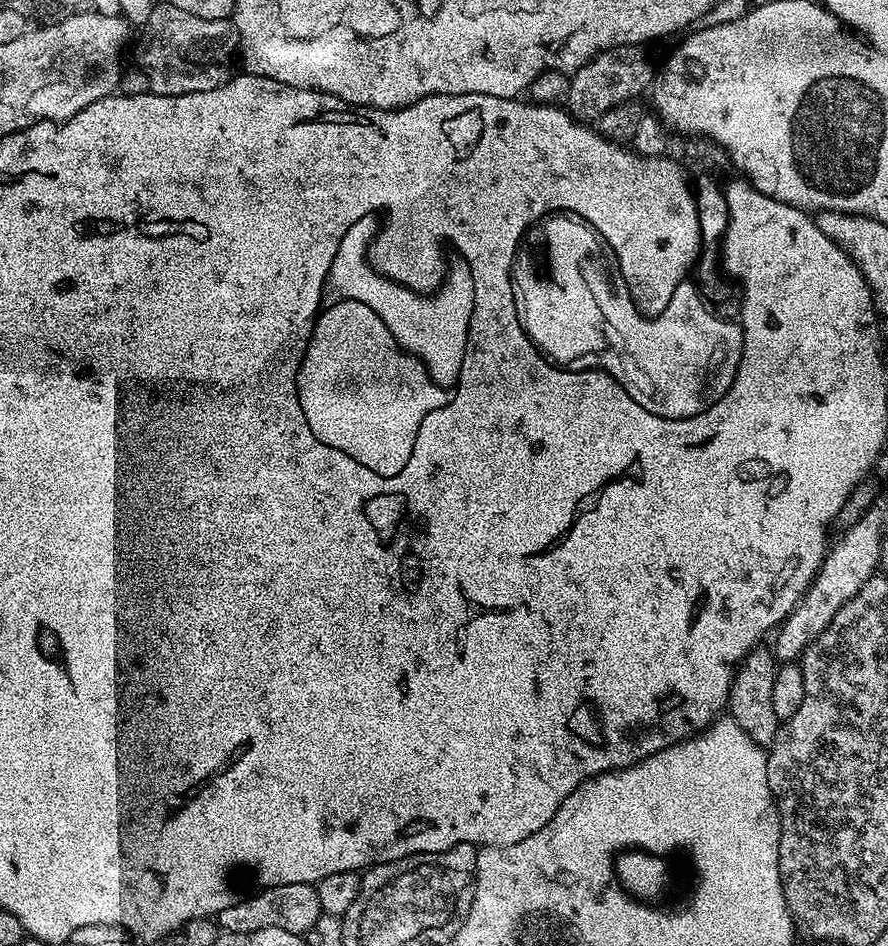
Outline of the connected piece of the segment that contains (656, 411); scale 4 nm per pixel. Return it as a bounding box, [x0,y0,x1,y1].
[560,264,744,420]

